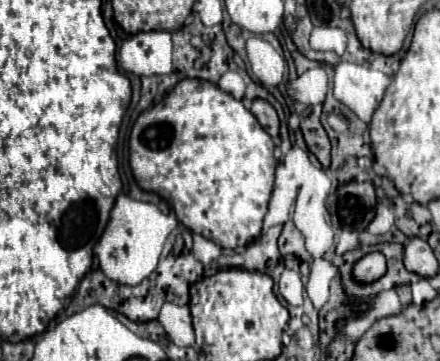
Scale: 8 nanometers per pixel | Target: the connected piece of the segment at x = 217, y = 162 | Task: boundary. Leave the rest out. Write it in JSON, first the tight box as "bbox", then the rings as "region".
{"bbox":[130,78,274,248],"region":[[[198,78],[180,80],[156,106],[144,110],[130,134],[130,168],[148,192],[160,194],[174,208],[178,220],[192,232],[214,240],[220,248],[244,248],[260,236],[264,214],[274,186],[274,142],[256,116],[216,84]]]}

